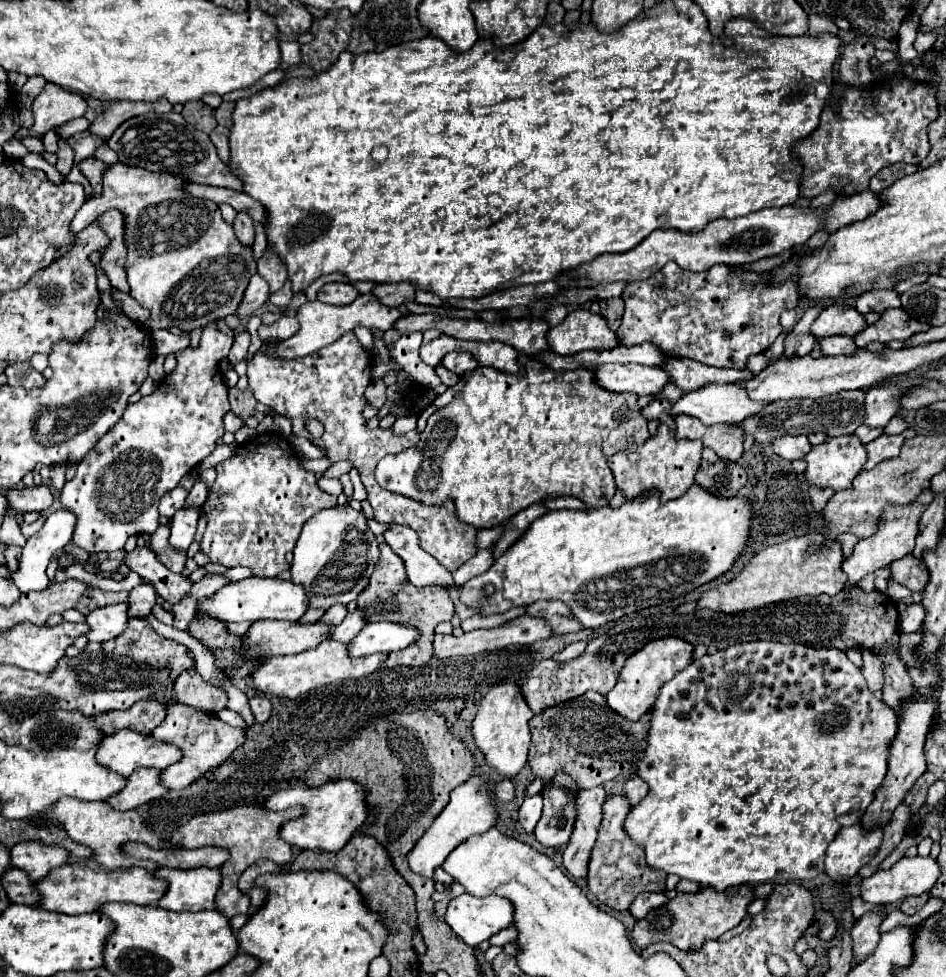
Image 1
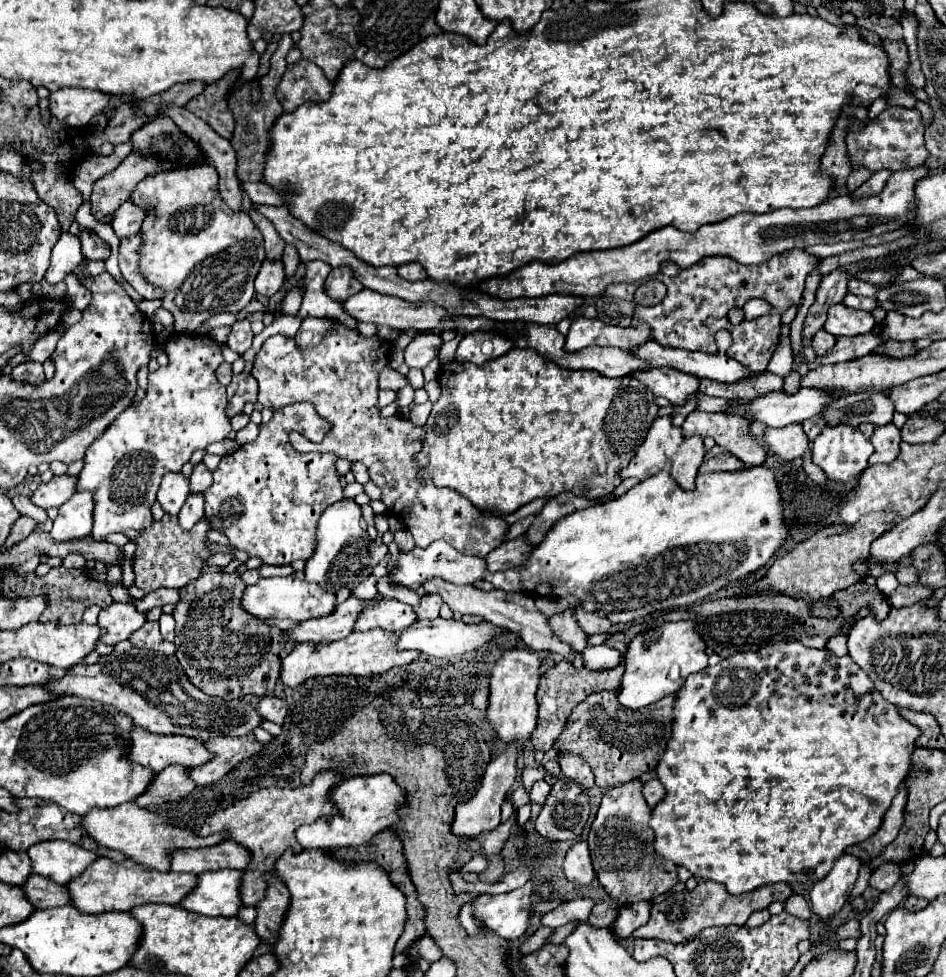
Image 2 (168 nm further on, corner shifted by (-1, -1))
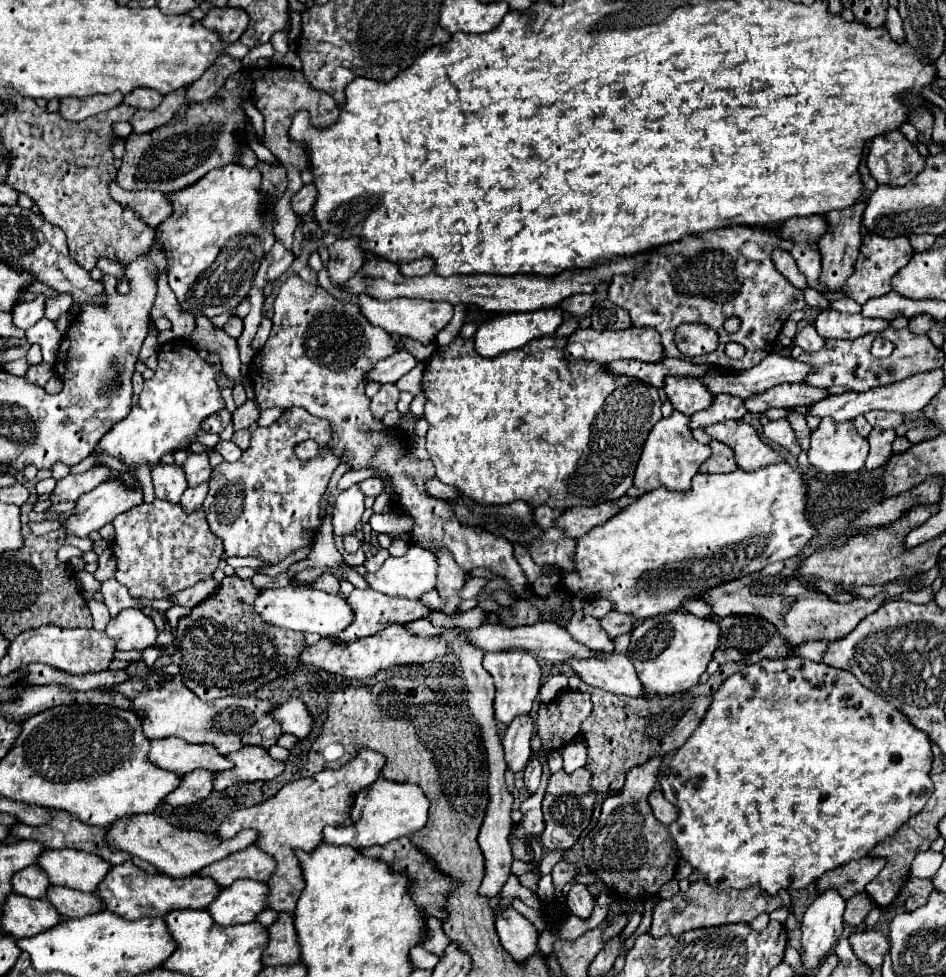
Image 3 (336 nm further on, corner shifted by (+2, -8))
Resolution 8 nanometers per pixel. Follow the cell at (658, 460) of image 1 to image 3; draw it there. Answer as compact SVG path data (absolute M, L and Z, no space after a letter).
M674 411L668 419L660 419L654 429L650 431L646 445L642 449L642 457L638 461L636 473L634 473L634 487L650 491L656 487L668 487L672 491L688 491L692 477L698 473L700 465L710 457L708 445L698 443L692 437L692 431L688 429L690 417L684 413Z

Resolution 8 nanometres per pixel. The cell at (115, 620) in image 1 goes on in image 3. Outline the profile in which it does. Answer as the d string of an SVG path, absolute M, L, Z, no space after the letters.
M122 609L116 617L110 619L106 635L116 639L116 649L146 649L156 645L156 627L148 615L140 609Z

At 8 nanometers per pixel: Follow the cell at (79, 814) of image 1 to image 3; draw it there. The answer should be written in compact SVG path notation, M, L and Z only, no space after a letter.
M144 813L144 815L126 815L120 817L116 823L112 823L106 831L106 843L116 851L126 851L130 855L136 855L148 863L152 863L160 873L170 877L188 877L198 873L202 867L220 861L222 857L240 851L256 841L254 829L244 829L232 839L218 839L214 833L200 833L200 831L184 831L178 827L172 827L156 813Z

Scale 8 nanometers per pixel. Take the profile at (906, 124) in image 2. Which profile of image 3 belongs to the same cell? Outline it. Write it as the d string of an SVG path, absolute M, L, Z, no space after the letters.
M900 131L874 137L866 163L870 175L882 185L906 185L926 165L914 143L910 143Z

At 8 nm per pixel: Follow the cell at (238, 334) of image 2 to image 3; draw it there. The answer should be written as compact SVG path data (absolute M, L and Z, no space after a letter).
M232 317L222 329L224 329L230 337L240 339L240 335L242 335L242 319L240 319L240 317Z

